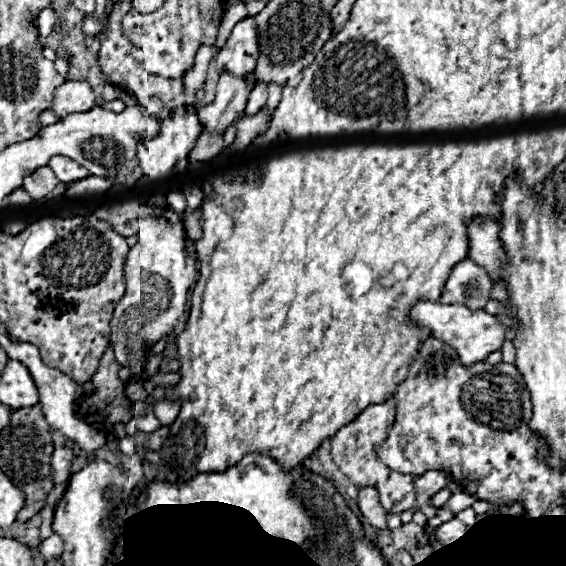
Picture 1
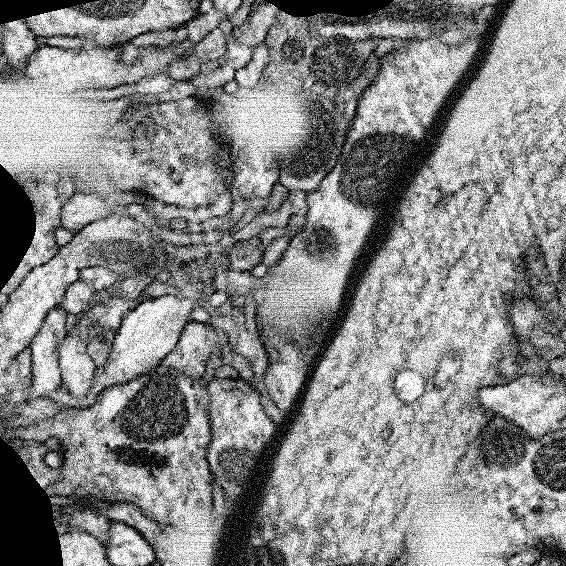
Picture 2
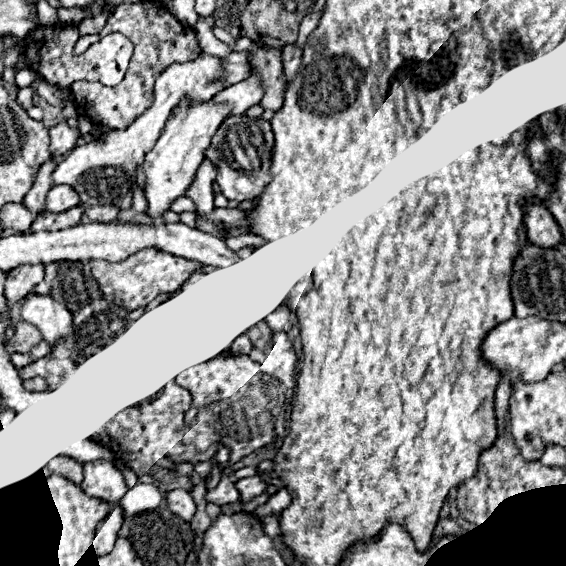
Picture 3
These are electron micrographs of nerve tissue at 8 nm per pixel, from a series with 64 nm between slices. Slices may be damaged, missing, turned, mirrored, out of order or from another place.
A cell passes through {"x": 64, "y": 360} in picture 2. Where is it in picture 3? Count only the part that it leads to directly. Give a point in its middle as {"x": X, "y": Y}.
{"x": 53, "y": 320}

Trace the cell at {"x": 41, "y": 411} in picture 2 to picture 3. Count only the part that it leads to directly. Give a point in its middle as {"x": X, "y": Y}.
{"x": 25, "y": 337}

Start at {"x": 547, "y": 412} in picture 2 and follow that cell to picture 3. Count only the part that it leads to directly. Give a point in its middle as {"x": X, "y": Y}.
{"x": 528, "y": 347}

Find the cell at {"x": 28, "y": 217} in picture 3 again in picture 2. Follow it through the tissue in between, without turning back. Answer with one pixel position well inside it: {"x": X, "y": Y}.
{"x": 78, "y": 295}

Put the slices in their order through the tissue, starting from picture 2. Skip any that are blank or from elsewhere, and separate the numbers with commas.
2, 1, 3

